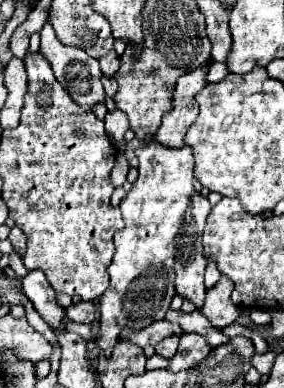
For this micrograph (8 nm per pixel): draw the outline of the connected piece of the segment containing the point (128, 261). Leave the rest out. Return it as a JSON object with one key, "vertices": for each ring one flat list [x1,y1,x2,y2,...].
{"vertices":[[148,135,144,147,136,149,136,157,140,161,138,179,120,203,126,227,114,235,116,253,108,267,110,287,100,297,100,333,96,341,106,355,116,345,124,327,140,329,152,321,164,319,176,293,176,235,182,229,184,213,192,205,192,195,196,191,192,147,164,147]]}

